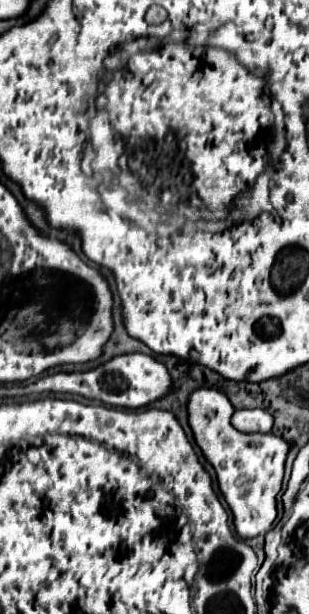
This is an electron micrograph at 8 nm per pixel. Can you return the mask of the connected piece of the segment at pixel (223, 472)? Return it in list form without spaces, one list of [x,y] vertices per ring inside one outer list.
[[[202,387],[188,401],[188,421],[196,445],[216,471],[218,487],[234,515],[238,535],[248,539],[270,531],[276,519],[276,495],[282,487],[288,443],[274,433],[242,433],[234,429],[231,423],[234,412],[228,397],[218,389]]]

